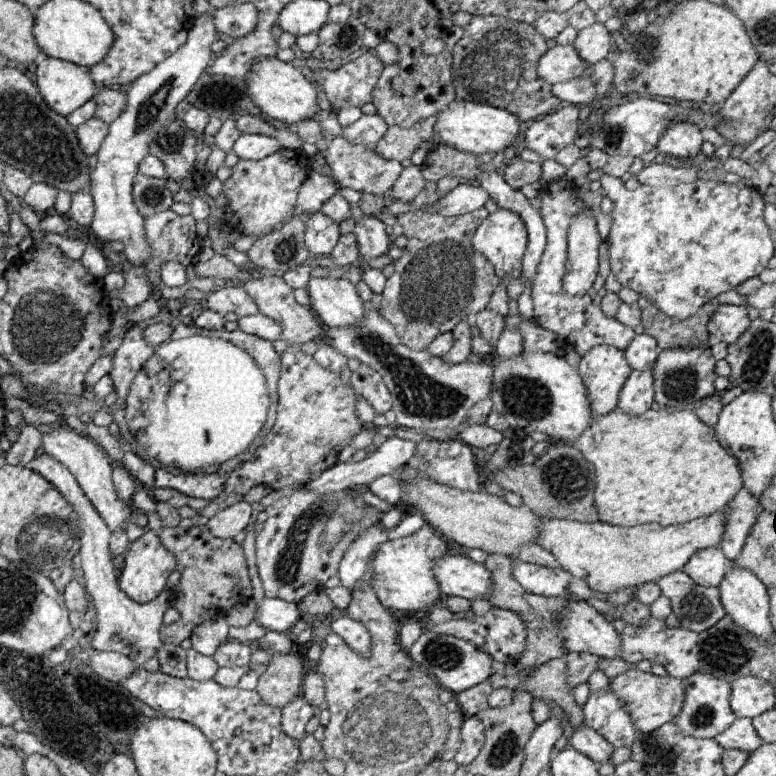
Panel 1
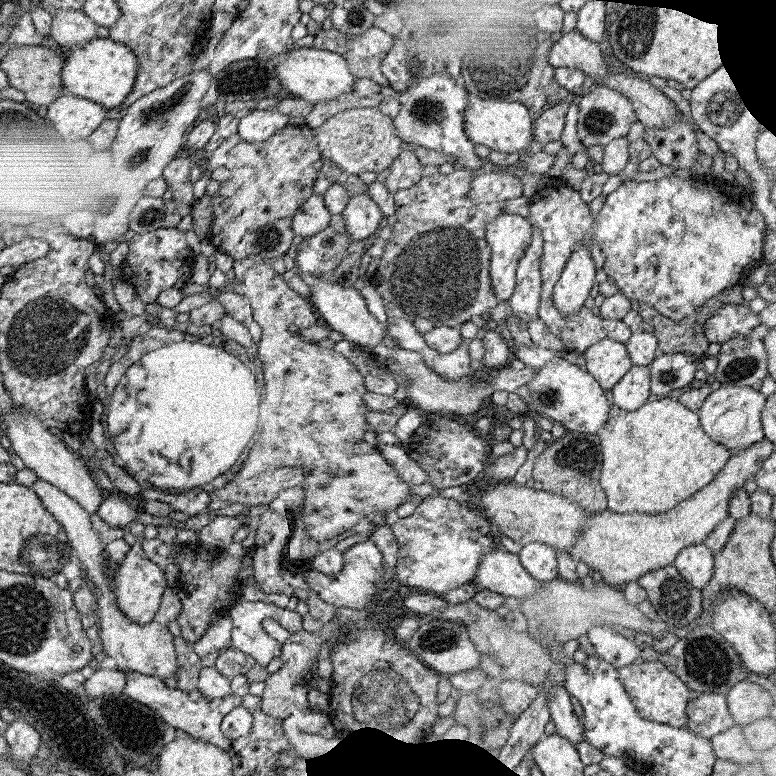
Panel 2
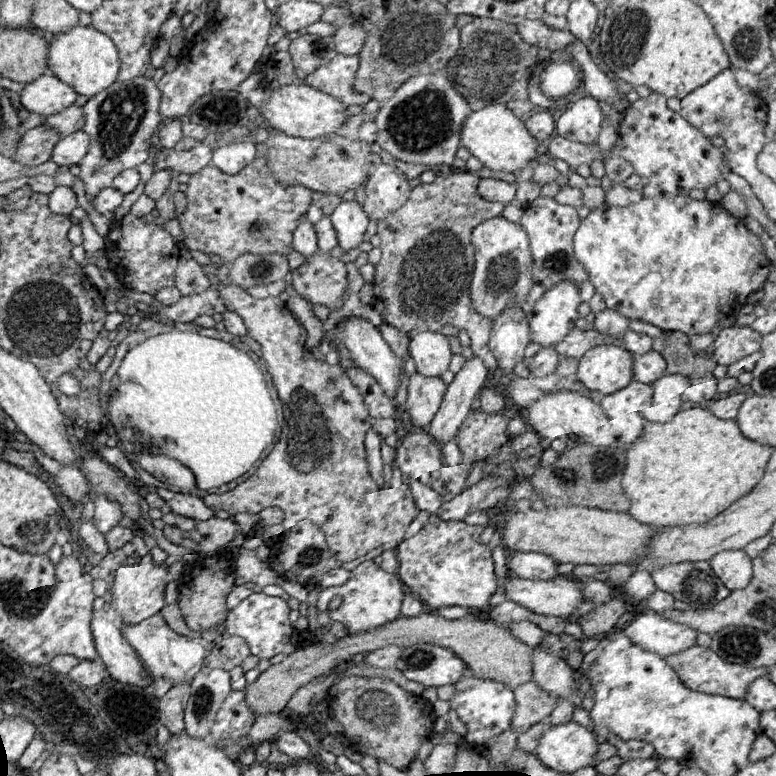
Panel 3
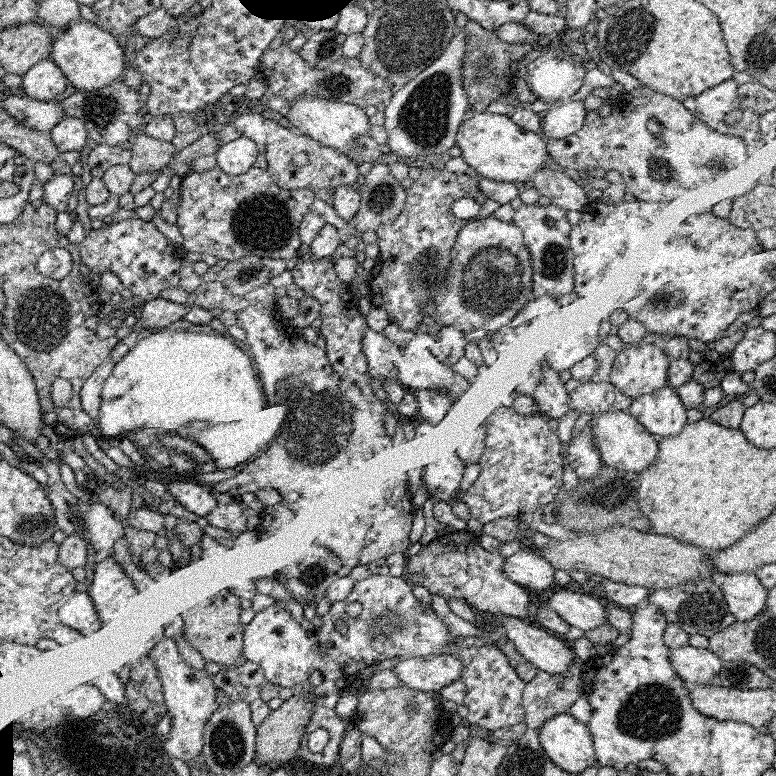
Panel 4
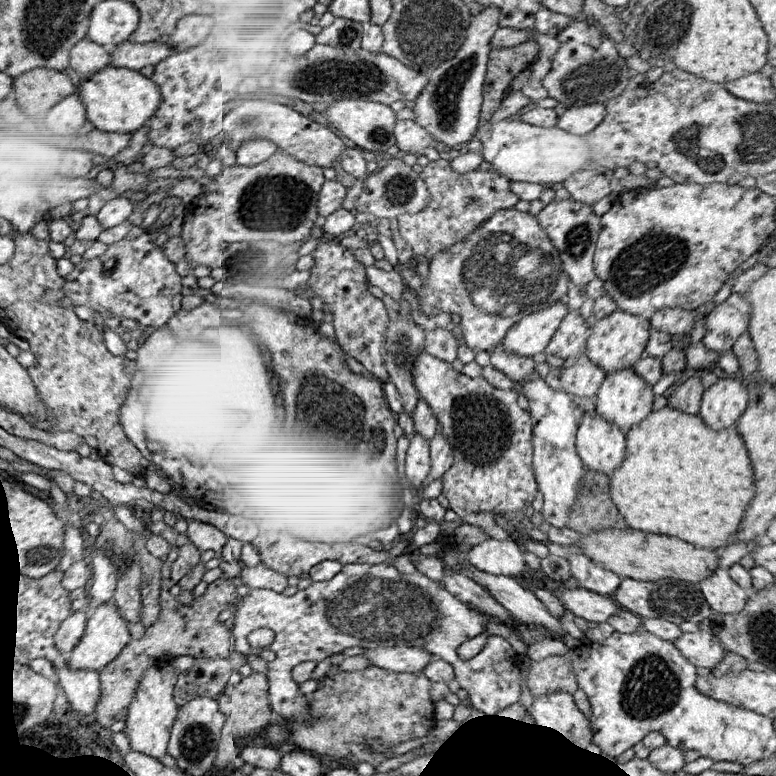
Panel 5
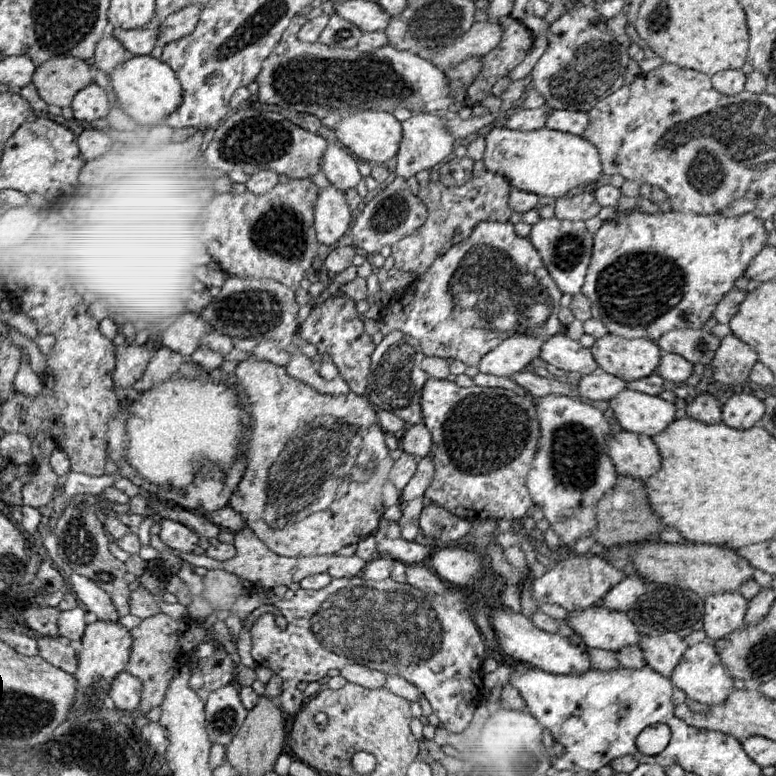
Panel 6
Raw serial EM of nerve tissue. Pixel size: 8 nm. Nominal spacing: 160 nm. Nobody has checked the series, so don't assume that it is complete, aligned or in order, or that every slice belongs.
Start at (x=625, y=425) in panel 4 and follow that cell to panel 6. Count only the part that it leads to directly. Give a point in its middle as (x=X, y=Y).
(x=634, y=456)

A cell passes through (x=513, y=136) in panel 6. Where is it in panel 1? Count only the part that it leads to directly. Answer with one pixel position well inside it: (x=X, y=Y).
(x=471, y=127)

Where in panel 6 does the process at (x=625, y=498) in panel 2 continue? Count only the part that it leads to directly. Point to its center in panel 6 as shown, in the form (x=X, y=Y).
(x=719, y=484)

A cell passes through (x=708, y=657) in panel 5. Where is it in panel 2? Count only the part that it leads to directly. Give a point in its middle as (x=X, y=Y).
(x=609, y=645)

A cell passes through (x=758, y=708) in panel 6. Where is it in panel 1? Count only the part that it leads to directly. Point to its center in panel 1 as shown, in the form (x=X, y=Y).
(x=653, y=701)

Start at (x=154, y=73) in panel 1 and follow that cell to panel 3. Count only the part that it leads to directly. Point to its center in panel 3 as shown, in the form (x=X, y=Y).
(x=122, y=119)

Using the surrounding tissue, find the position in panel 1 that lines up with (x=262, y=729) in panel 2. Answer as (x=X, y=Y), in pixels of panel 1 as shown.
(x=253, y=729)

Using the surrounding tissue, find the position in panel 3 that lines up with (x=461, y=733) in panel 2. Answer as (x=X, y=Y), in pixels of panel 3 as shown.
(x=459, y=747)

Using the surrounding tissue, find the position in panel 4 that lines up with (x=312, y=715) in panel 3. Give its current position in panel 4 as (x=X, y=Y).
(x=337, y=737)

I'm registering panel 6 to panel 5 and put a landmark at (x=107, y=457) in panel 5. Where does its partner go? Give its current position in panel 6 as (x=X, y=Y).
(x=61, y=462)

